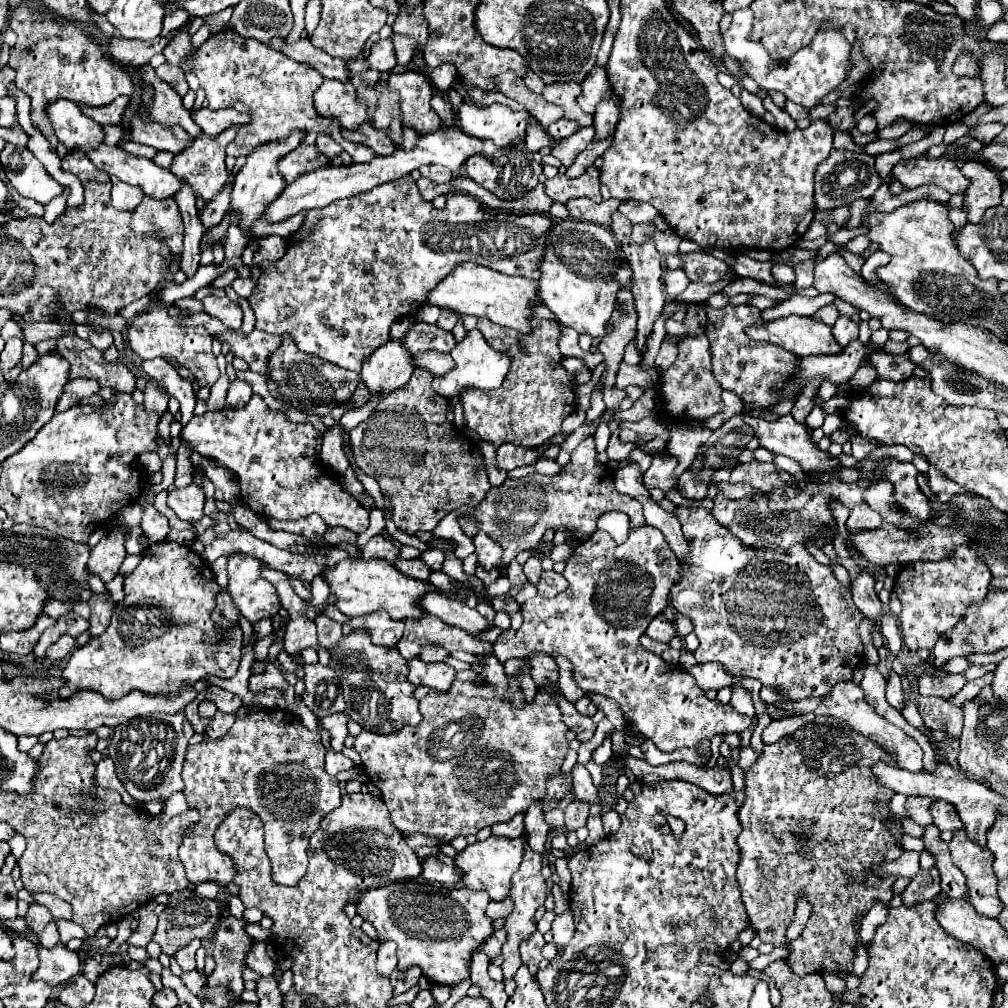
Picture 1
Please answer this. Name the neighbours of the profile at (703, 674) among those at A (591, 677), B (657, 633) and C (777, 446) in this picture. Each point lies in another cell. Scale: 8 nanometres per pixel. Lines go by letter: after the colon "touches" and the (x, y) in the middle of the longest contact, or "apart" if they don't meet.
A: touches (695, 681)
B: apart
C: apart

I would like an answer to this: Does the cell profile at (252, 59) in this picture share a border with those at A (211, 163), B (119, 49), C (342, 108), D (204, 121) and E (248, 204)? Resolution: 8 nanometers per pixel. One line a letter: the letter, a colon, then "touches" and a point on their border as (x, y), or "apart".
A: touches (230, 142)
B: touches (169, 41)
C: touches (322, 114)
D: touches (219, 109)
E: touches (277, 139)

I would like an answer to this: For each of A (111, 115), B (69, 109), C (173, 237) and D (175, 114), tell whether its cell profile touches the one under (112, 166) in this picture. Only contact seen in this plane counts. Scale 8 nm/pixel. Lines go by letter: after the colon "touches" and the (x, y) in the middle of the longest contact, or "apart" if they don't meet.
A: apart
B: touches (94, 147)
C: touches (158, 199)
D: apart

